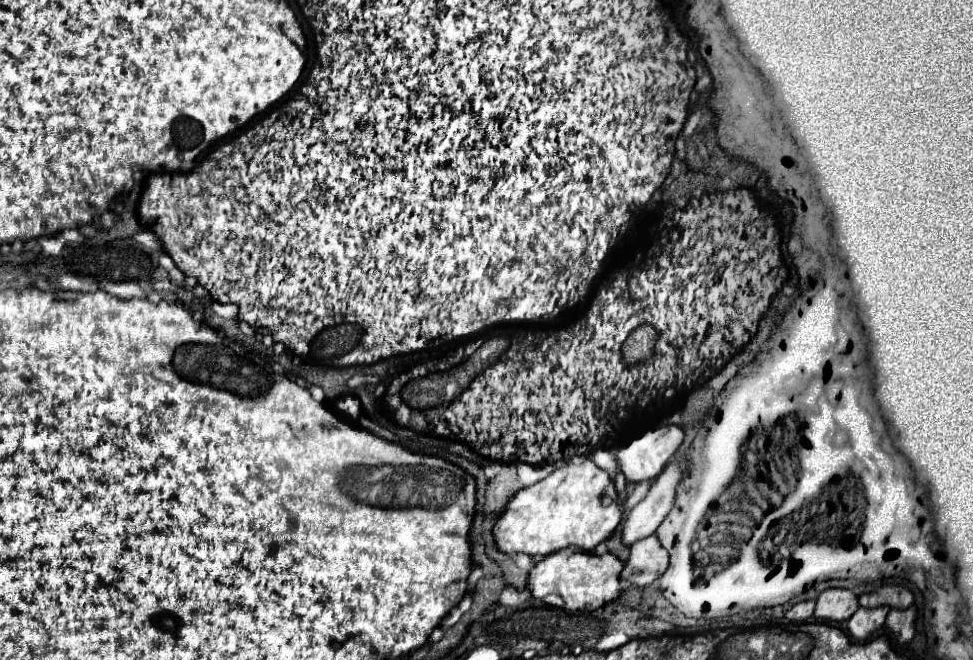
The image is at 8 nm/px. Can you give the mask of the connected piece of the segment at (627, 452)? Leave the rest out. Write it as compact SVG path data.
M661 426L635 438L629 446L615 452L615 462L627 482L643 482L657 478L667 466L669 458L683 442L679 426Z

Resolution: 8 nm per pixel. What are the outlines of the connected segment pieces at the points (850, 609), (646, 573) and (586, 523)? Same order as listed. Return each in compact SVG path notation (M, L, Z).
M831 588L819 596L815 618L829 620L829 622L845 622L855 614L857 608L859 608L857 596L851 590Z
M649 536L631 546L629 558L621 572L621 580L631 582L633 586L645 588L655 582L669 566L669 556L659 544L657 536Z
M585 460L583 464L565 464L541 482L517 490L503 508L491 534L497 550L503 554L523 552L529 556L547 556L569 546L591 550L611 536L621 516L623 506L613 488L613 478L591 460Z

